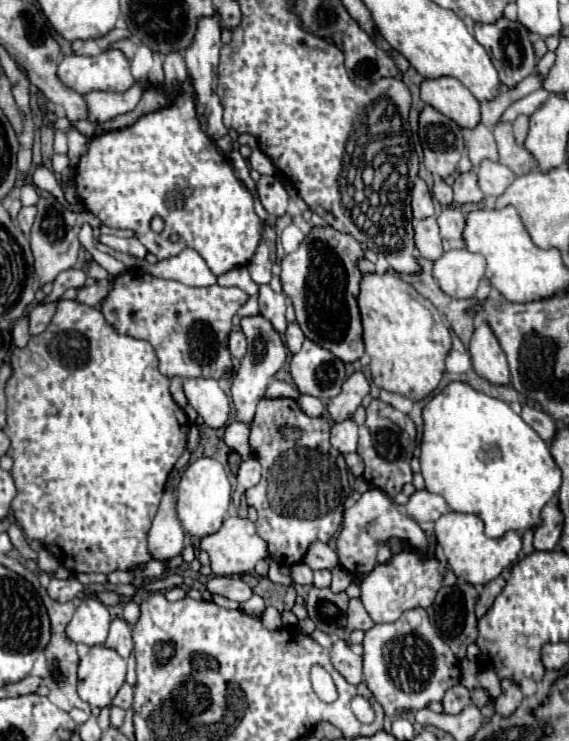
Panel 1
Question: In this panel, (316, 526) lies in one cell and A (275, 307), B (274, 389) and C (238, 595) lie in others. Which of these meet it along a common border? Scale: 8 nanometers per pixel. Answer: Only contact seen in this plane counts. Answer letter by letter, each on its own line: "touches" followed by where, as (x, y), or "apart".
A: apart
B: touches (281, 397)
C: apart

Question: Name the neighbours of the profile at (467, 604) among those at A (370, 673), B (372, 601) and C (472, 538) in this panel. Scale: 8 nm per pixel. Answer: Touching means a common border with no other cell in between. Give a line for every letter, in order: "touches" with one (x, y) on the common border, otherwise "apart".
A: touches (439, 636)
B: touches (434, 597)
C: touches (469, 583)

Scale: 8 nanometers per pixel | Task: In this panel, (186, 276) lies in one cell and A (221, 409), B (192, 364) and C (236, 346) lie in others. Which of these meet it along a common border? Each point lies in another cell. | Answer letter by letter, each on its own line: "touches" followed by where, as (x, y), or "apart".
A: apart
B: touches (180, 281)
C: apart

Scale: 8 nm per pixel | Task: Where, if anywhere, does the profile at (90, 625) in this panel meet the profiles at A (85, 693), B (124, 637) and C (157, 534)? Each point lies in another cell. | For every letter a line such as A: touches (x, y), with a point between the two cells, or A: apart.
A: touches (95, 645)
B: touches (108, 631)
C: apart

